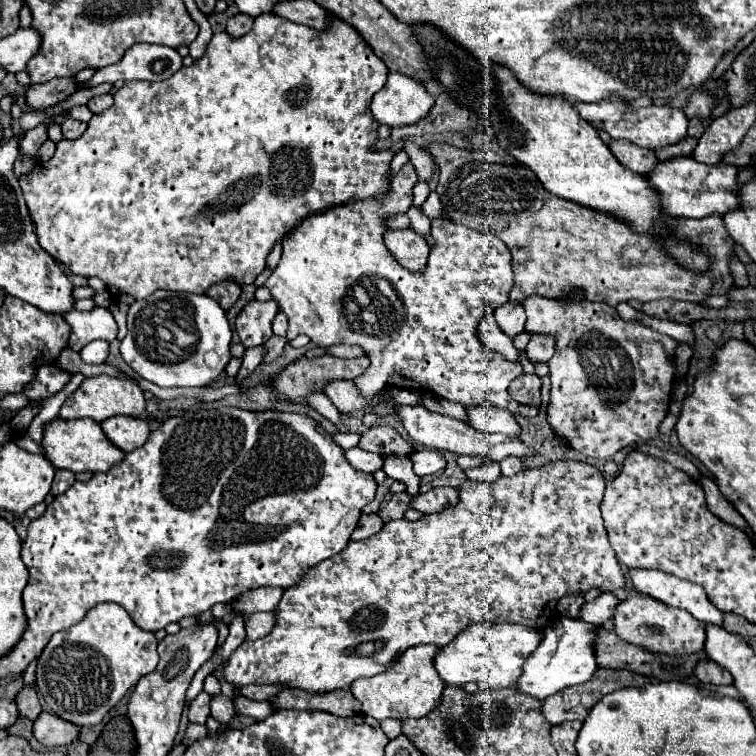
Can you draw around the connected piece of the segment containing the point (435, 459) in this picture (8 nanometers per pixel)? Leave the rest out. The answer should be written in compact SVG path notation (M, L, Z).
M420 449L410 453L410 459L414 463L414 473L424 477L424 475L434 475L446 467L446 459L440 451L434 449Z

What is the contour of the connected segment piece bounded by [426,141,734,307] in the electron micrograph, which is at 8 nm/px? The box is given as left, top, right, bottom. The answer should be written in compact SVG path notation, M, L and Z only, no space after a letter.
M440 141L426 143L426 149L440 171L436 191L446 217L468 229L492 233L510 249L514 269L510 301L520 303L532 293L566 297L580 289L584 299L596 303L602 301L612 307L630 299L638 299L640 303L664 299L640 295L686 295L668 299L700 303L708 295L724 295L734 283L728 267L728 257L734 255L734 241L720 215L702 219L666 219L668 229L676 233L678 239L690 239L692 243L702 245L702 251L710 255L710 271L696 275L672 261L656 237L632 233L626 223L614 217L548 193L534 171L506 151L458 149Z

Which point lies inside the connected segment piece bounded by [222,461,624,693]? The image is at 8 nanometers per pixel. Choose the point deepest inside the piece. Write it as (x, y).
(507, 552)

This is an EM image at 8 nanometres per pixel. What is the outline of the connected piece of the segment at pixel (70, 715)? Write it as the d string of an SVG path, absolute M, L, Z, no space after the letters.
M100 603L100 607L92 607L80 623L50 639L38 659L36 685L52 713L80 727L92 727L156 665L154 633L140 631L116 603Z

